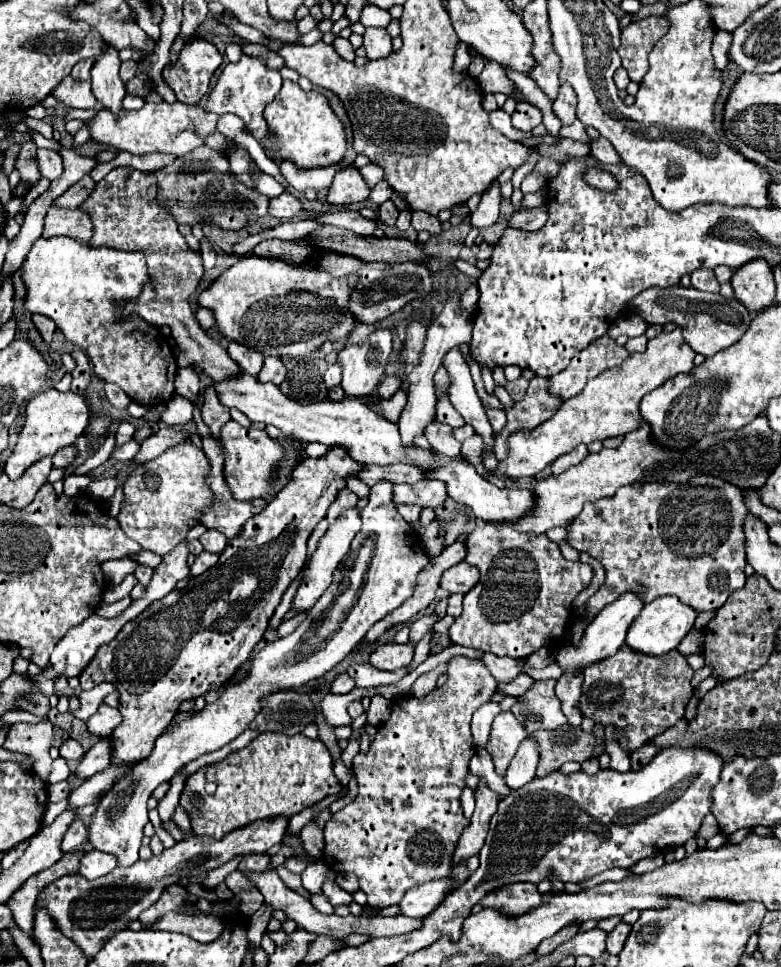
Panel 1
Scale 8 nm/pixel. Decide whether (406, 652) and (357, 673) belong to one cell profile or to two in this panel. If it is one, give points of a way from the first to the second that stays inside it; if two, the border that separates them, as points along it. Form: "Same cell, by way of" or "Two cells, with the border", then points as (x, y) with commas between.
Two cells, with the border (370, 663), (375, 668), (382, 671), (395, 671), (400, 670), (401, 668), (407, 668)

